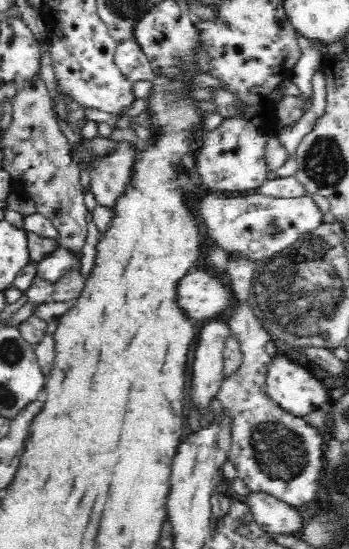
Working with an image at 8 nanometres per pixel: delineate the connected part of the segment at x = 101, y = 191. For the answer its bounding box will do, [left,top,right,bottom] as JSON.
[90,141,136,208]

